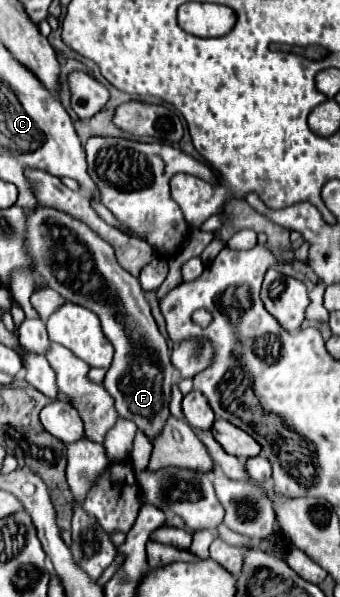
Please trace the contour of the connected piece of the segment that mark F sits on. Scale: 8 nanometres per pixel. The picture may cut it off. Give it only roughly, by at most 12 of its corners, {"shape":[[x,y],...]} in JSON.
{"shape":[[36,206],[36,272],[100,318],[102,386],[148,440],[176,370],[140,282],[66,212]]}

